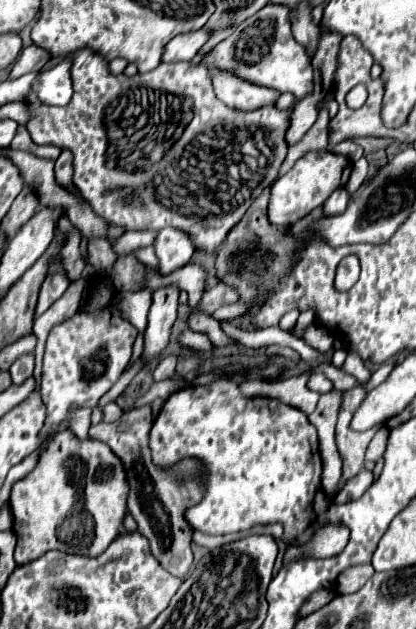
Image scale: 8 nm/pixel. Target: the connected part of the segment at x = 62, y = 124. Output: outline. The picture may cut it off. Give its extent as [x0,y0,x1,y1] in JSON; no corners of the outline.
[28,50,290,254]

